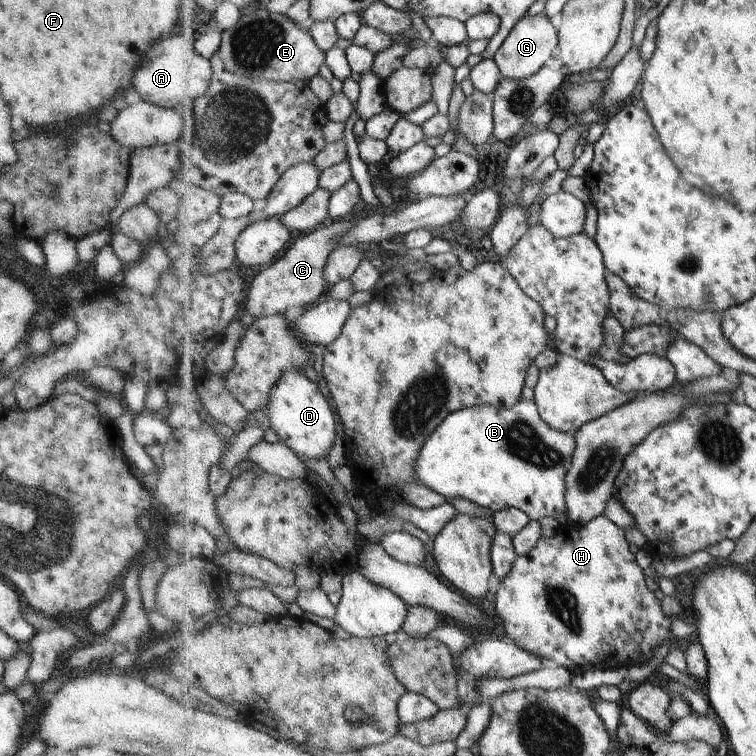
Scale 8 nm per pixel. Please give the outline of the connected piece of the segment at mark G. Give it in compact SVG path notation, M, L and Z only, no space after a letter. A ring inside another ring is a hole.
M546 14L524 16L510 31L493 57L500 69L502 78L524 80L528 79L529 76L536 75L544 66L544 62L552 56L556 44L559 44L559 38L560 36L556 36L556 30Z

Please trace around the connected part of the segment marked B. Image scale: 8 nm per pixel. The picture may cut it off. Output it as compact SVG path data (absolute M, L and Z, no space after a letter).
M521 400L510 408L478 405L460 409L448 415L430 435L418 461L419 477L422 484L444 495L446 500L456 496L467 498L494 513L505 508L519 508L532 521L550 517L562 527L569 524L565 496L568 494L568 472L573 466L573 452L577 446L573 434L553 429L546 424L535 401Z

